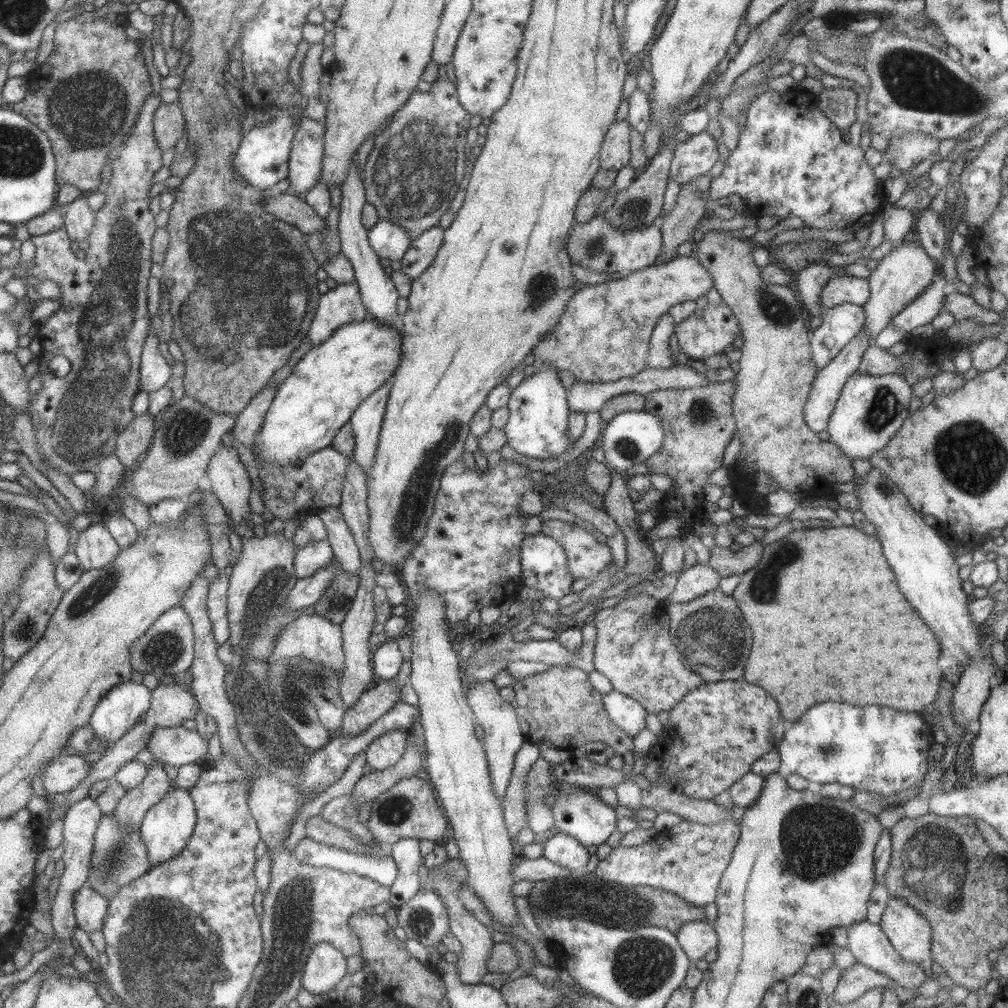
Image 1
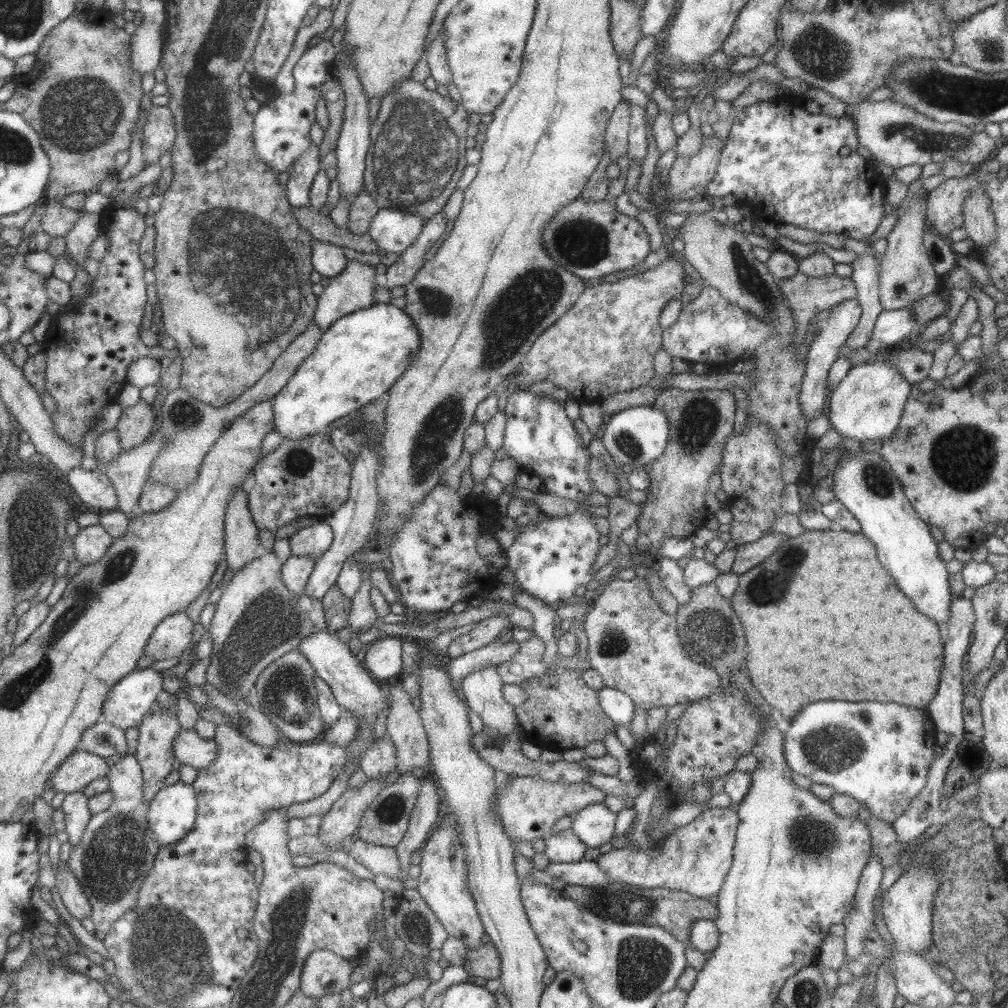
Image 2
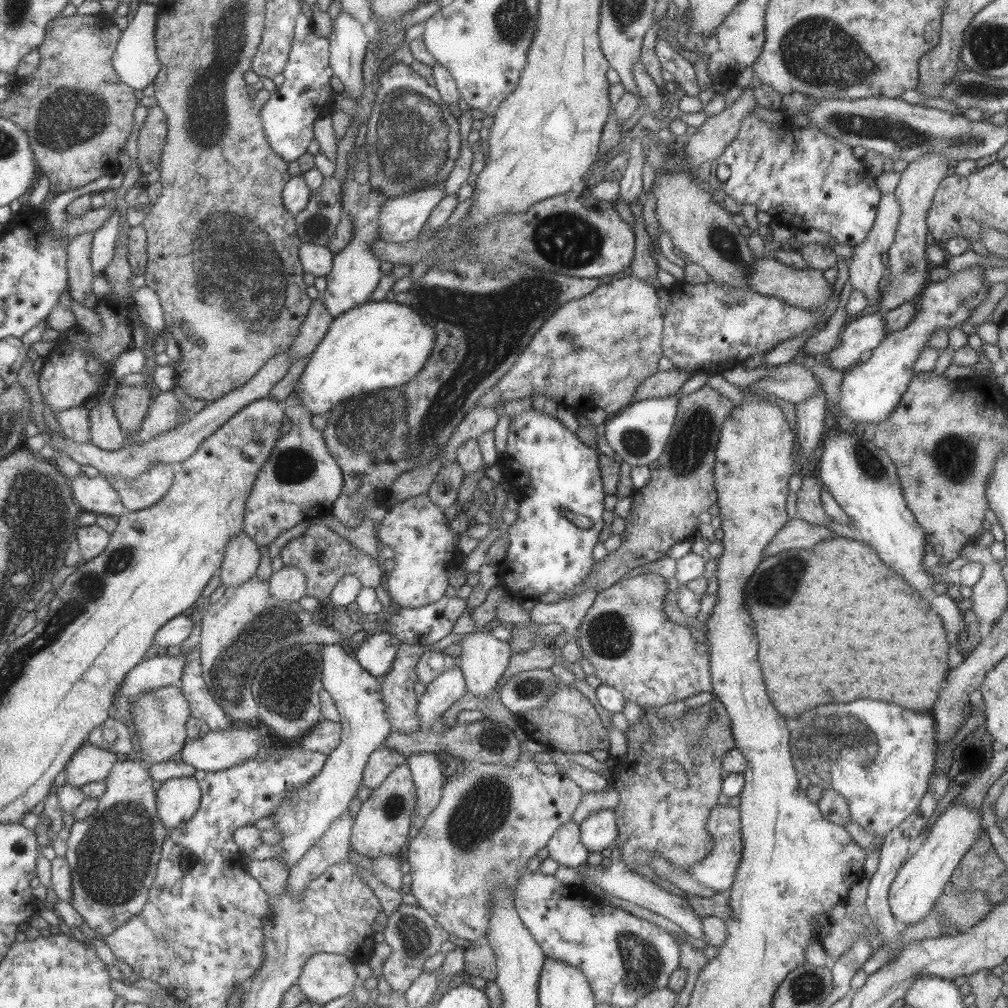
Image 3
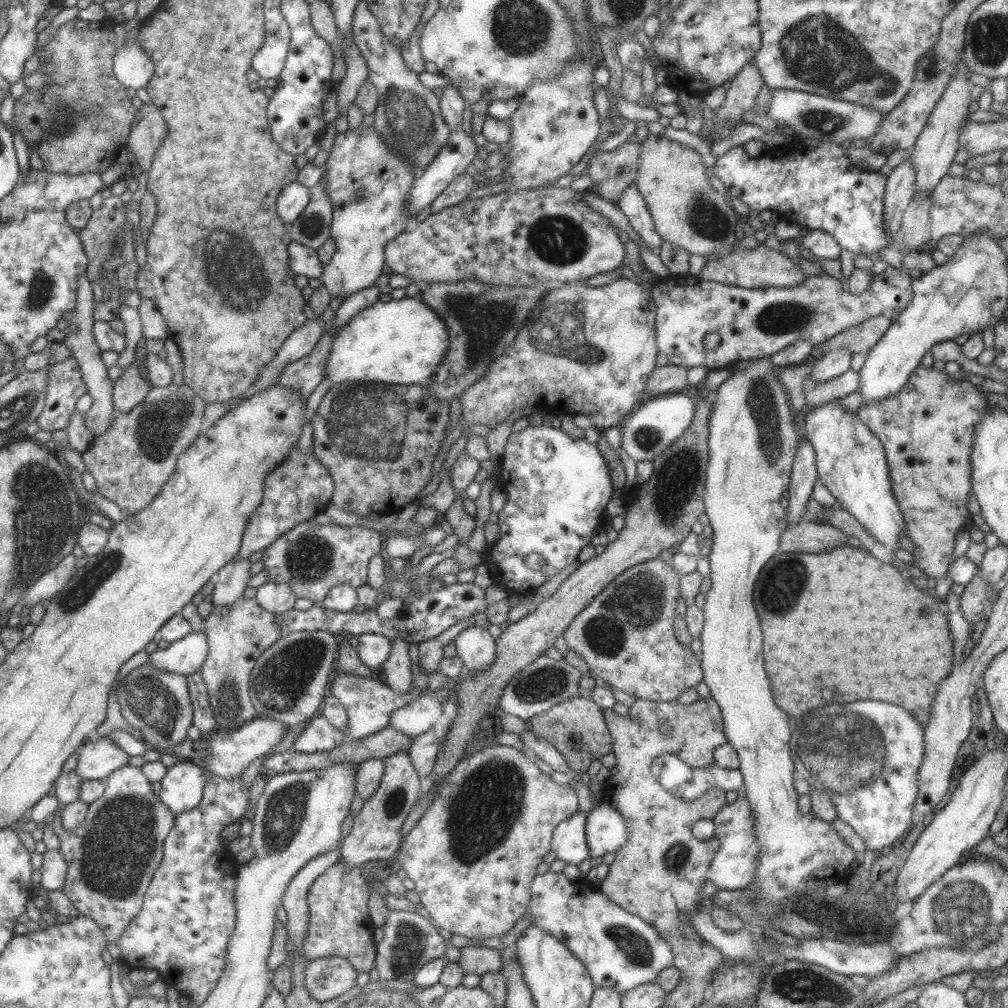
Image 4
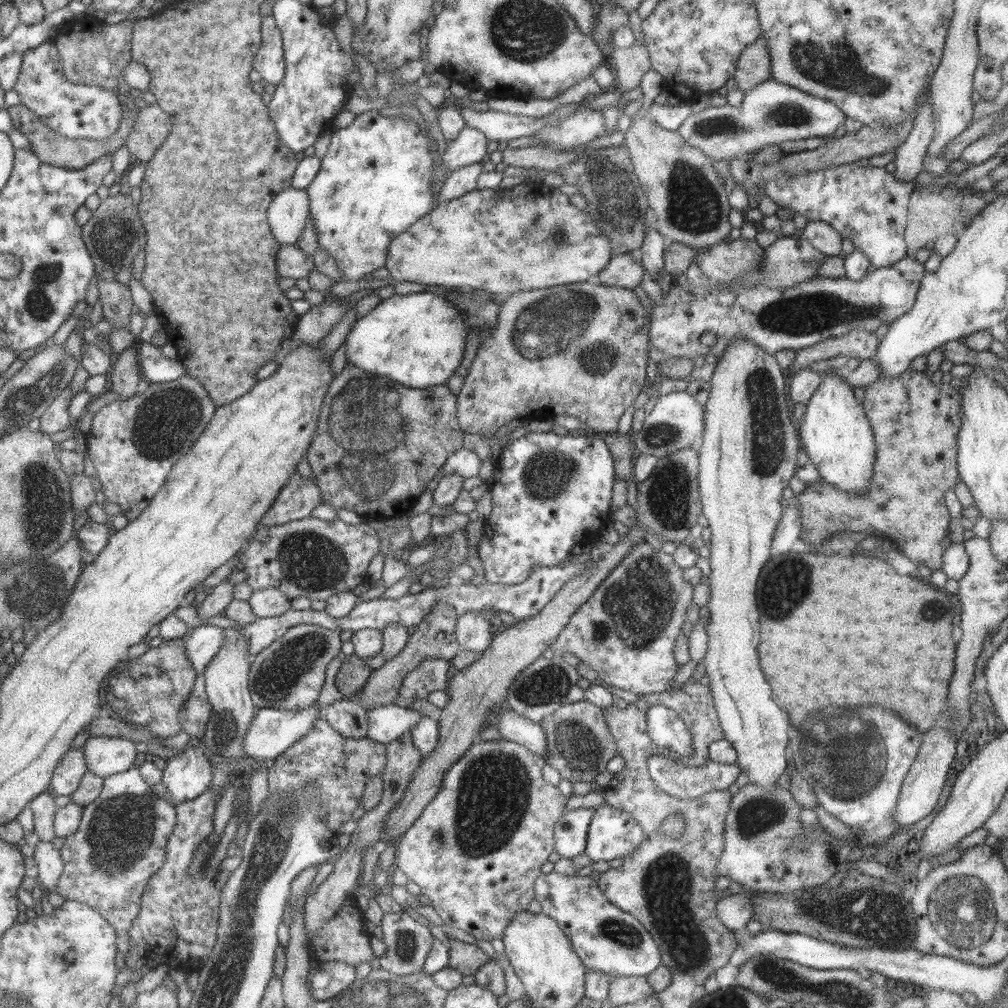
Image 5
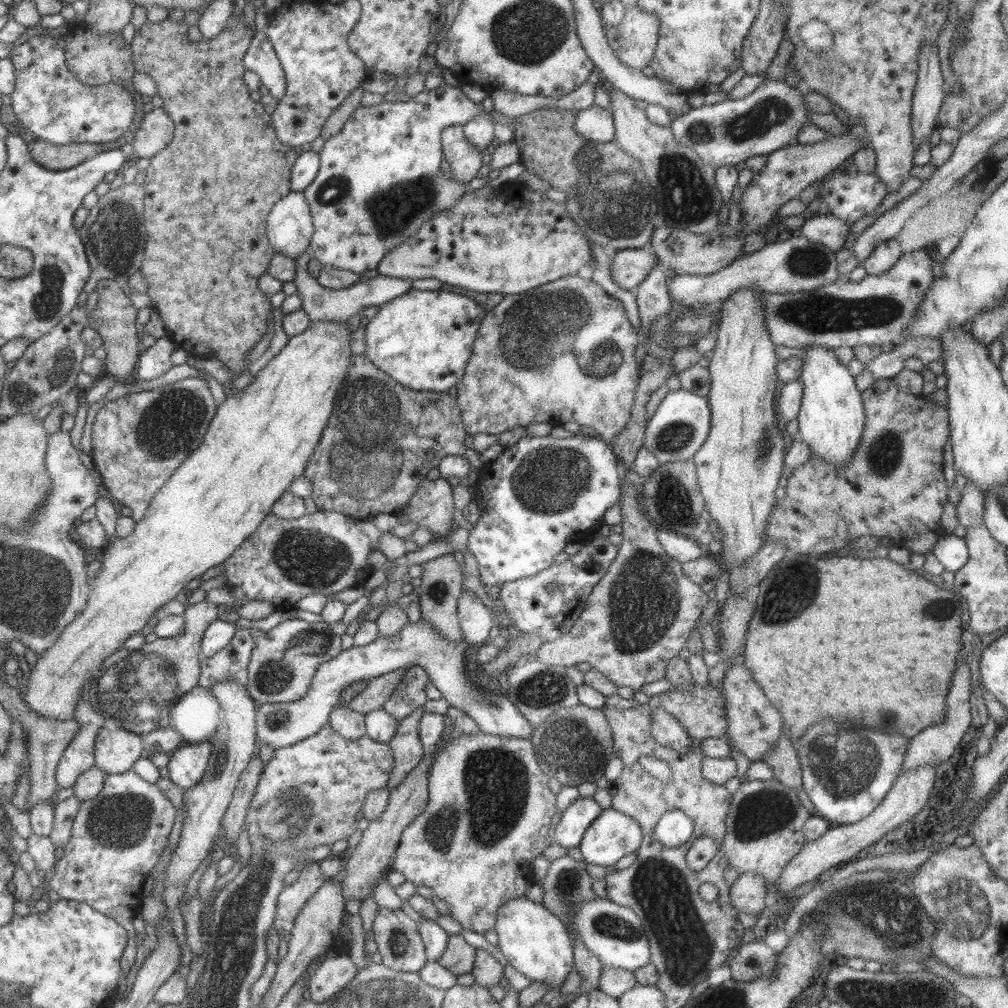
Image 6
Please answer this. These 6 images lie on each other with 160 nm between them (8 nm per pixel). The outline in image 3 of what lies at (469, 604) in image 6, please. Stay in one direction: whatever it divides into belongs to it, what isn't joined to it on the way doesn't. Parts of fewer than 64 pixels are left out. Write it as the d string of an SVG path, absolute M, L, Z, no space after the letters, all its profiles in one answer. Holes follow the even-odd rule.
M478 629L463 635L457 643L460 646L457 665L464 676L465 690L480 697L487 696L512 655L508 643Z

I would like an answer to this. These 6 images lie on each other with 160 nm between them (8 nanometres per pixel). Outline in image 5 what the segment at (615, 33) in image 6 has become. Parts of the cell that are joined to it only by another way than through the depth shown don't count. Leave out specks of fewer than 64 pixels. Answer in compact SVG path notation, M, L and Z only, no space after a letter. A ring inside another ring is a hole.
M636 40L625 48L613 46L609 58L620 92L629 92L639 86L643 74L651 68L645 44Z

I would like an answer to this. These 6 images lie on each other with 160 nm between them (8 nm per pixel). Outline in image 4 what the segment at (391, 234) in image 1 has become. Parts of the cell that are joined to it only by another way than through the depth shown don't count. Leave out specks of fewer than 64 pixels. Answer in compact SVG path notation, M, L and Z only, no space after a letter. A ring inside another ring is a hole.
M459 127L451 130L447 142L442 144L439 152L430 160L430 163L422 170L421 176L418 176L411 185L407 202L408 211L412 214L412 218L425 208L430 202L441 192L447 184L451 182L458 174L471 170L471 162L475 158L478 147L473 139Z

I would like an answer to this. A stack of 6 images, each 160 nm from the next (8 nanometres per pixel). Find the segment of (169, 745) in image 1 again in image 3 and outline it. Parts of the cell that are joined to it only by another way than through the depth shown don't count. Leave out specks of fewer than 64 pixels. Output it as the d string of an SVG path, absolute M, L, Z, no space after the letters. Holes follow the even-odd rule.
M240 724L238 730L233 728L209 730L199 739L187 739L179 752L181 761L193 766L197 771L219 772L227 770L250 758L255 758L257 748L262 743L267 743L267 733L266 729L262 731L257 727L248 727L244 724Z

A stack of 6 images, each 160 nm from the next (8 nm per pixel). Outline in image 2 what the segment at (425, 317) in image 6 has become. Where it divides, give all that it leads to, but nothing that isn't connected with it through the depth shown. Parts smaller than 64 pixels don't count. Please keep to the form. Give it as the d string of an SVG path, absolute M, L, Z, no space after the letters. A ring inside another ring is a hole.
M372 303L369 308L362 308L355 312L350 312L348 315L340 316L333 324L327 327L327 330L322 332L318 343L309 353L309 356L301 361L301 364L289 377L287 384L284 384L283 388L271 398L274 418L273 430L277 430L281 438L287 438L287 440L303 440L303 438L309 438L309 436L323 434L323 428L329 426L334 420L344 415L352 414L354 411L357 411L359 407L365 407L367 403L371 403L379 398L383 392L388 392L391 386L393 386L393 383L406 371L406 368L413 360L415 360L419 349L420 333L418 333L418 328L415 326L413 320L411 320L411 317L407 316L407 313L403 309L394 306L393 303Z

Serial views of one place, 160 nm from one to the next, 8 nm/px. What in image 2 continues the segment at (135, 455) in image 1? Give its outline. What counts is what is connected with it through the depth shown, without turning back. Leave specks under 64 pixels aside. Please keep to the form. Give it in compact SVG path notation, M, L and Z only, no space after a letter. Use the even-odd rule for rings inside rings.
M139 399L136 404L121 408L121 414L117 421L115 430L119 438L121 450L129 450L133 446L139 446L145 442L145 438L156 429L158 417L151 407Z

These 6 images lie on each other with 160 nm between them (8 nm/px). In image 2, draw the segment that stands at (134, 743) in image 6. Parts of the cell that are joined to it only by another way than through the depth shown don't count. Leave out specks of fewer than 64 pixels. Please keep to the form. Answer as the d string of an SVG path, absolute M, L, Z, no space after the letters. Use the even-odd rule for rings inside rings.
M77 748L50 775L48 789L65 794L82 791L92 780L107 774L105 758Z

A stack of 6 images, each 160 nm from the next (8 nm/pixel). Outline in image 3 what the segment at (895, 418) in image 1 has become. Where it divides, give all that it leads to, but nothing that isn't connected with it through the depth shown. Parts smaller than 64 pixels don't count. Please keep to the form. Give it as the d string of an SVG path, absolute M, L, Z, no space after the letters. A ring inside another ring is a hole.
M974 265L950 273L941 281L927 282L913 300L916 311L910 321L904 327L887 333L864 363L854 364L845 371L837 413L851 419L853 424L877 424L890 415L911 380L913 364L926 346L929 335L939 329L949 331L957 324L967 327L971 312L985 300L989 287L983 283L981 273L973 273L976 267Z

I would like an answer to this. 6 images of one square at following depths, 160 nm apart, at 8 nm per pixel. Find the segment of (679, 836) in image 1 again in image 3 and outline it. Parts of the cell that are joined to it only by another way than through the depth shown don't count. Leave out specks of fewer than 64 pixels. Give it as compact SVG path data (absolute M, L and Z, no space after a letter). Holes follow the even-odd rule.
M728 804L715 805L707 817L705 830L714 840L713 848L703 860L700 860L700 862L694 864L694 866L688 868L685 872L687 872L693 880L707 888L711 888L715 893L727 891L734 883L737 865L739 864L743 848L739 809Z

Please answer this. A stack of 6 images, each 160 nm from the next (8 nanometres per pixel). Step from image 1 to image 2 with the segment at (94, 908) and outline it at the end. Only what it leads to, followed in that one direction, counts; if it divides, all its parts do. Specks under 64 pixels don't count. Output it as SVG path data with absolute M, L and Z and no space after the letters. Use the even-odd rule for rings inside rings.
M57 863L54 873L55 884L59 898L67 913L77 921L83 920L85 916L91 914L91 907L87 903L87 897L80 891L79 883L68 869L67 863Z

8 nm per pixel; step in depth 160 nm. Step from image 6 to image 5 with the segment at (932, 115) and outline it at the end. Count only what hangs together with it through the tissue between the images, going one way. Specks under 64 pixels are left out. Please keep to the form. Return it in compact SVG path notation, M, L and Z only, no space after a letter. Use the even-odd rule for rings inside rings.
M927 97L925 104L921 104L916 110L904 141L895 150L893 176L898 181L913 181L924 170L921 161L926 156L928 144L932 141L933 123L931 100Z

